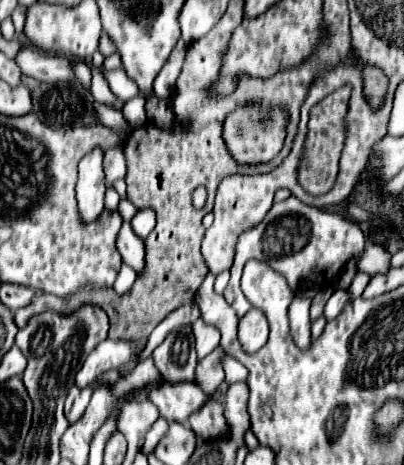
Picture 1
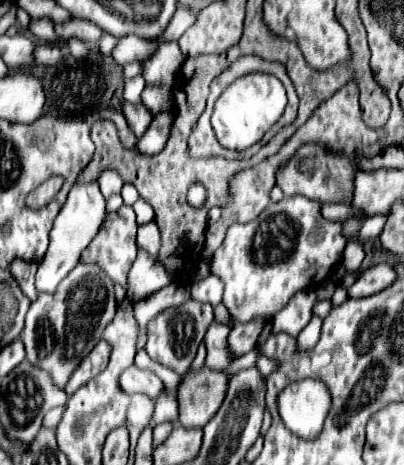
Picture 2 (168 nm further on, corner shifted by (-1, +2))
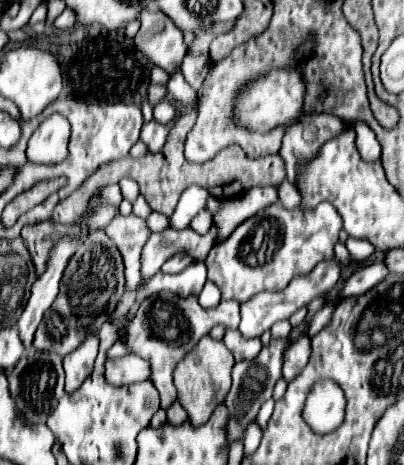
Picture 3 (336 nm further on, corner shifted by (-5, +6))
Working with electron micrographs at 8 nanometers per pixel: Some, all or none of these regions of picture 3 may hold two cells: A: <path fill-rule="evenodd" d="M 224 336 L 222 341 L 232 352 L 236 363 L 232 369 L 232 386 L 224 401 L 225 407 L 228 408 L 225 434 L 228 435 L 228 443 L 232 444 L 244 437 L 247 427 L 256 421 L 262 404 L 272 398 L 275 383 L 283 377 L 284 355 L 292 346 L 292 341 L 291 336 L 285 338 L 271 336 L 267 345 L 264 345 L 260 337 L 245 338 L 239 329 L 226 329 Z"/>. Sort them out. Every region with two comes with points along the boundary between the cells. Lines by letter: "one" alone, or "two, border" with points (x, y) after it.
A: two, border (263, 344), (258, 353), (251, 359), (235, 362)

